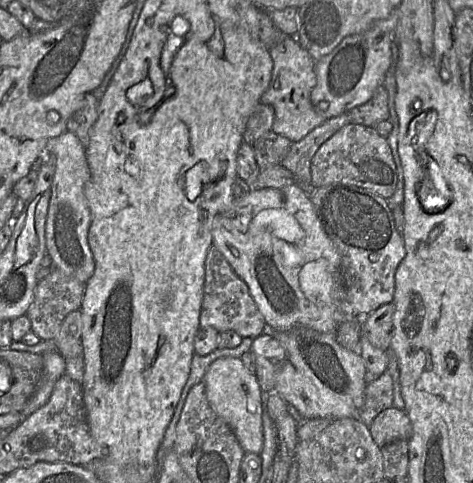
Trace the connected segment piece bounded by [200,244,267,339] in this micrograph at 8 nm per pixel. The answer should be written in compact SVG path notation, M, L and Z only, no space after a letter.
M211 245L205 260L205 283L200 313L200 327L213 327L219 333L234 331L242 338L256 338L267 329L245 282L240 279L228 261Z

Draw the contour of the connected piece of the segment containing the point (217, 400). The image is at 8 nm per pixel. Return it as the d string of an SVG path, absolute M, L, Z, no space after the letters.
M223 357L209 365L202 382L211 408L229 425L244 452L260 455L263 448L263 402L256 375L244 367L240 358Z

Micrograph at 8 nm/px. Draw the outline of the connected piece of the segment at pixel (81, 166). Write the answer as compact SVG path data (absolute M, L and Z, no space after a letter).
M65 131L49 140L44 154L53 154L56 158L45 225L46 254L51 257L53 267L86 284L94 272L95 262L88 243L91 211L86 197L86 186L90 171L85 148L74 133Z

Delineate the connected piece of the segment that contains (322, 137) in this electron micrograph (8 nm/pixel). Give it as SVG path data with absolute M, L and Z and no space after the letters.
M348 113L325 120L304 138L293 142L281 165L296 176L297 181L310 184L311 160L319 147L343 126L350 123Z

